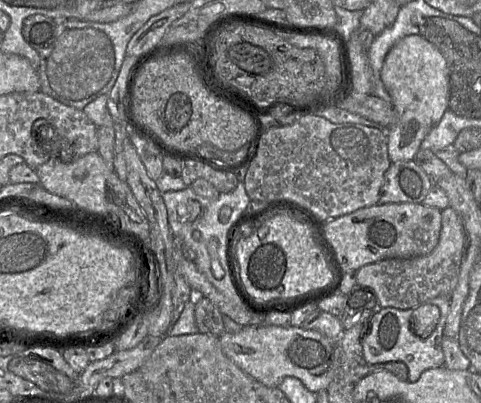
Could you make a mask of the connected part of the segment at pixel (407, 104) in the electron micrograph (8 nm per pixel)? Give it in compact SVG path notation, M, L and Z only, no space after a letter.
M421 35L406 36L386 55L381 80L395 112L395 123L385 128L390 161L414 160L422 141L449 109L450 74L445 58Z

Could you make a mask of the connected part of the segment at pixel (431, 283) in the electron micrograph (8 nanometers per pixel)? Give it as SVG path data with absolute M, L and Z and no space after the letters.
M447 207L441 210L441 231L438 244L431 253L409 259L388 258L362 266L357 270L357 284L371 288L379 307L401 310L416 308L430 298L451 297L455 289L465 244L465 231L457 212Z

